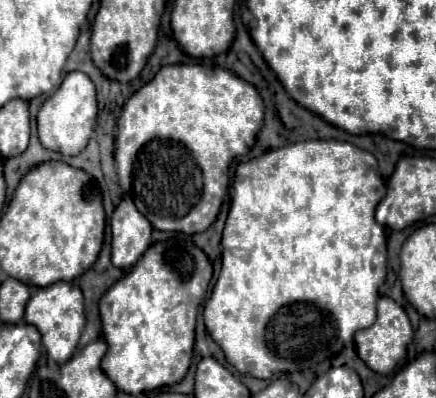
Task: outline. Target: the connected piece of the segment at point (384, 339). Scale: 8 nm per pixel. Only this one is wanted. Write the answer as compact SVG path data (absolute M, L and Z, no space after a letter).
M383 296L377 302L377 322L365 330L359 330L355 334L355 344L357 344L357 354L359 358L377 374L391 374L399 360L405 358L407 354L407 344L413 338L413 328L411 322L405 314L405 310L393 300Z

